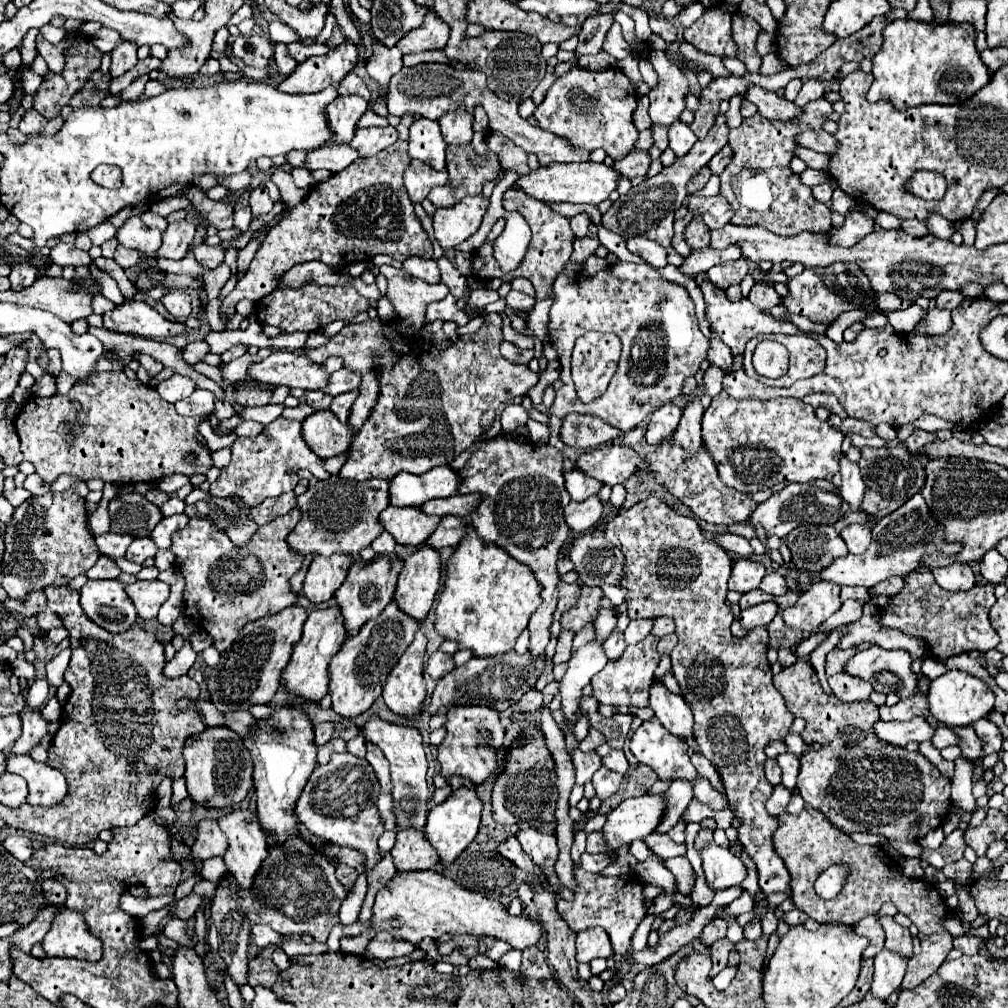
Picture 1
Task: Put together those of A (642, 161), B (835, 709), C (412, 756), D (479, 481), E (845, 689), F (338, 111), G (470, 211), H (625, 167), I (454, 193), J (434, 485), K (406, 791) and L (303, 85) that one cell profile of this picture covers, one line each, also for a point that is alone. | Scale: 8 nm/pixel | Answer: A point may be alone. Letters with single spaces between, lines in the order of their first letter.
A H
B
C K
D
E
F
G
I
J
L

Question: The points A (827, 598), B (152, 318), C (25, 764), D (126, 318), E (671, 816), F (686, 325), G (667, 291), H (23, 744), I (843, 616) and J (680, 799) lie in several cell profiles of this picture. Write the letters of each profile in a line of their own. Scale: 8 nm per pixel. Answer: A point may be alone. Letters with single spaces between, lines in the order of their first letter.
A
B D
C
E J
F G
H
I

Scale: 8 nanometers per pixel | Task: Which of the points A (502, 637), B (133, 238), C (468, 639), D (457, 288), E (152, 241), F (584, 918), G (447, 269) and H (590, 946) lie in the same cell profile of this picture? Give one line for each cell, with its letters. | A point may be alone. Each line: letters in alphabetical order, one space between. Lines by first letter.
A C
B E
D G
F
H

